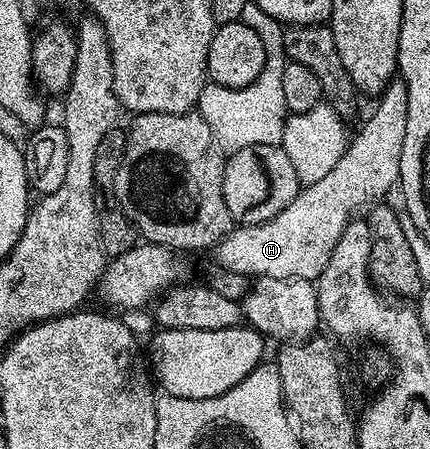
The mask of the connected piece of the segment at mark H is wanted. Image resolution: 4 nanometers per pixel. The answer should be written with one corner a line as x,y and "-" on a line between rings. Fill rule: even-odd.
395,76
382,92
378,106
363,124
356,136
352,136
341,158
330,173
319,182
305,185
284,209
270,220
258,224
237,225
215,247
214,253
223,270
243,274
247,278
268,277
274,279
308,279
315,281
326,270
336,242
353,218
367,213
381,201
390,188
399,183
400,157
404,150
408,126
408,88
401,76

